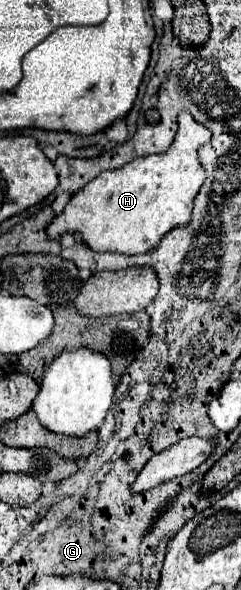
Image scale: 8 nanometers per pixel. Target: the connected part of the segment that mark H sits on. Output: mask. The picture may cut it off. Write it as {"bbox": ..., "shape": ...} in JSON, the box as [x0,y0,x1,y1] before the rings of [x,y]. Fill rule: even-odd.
{"bbox":[46,111,212,255],"shape":[[[182,111],[178,115],[178,133],[166,153],[134,159],[116,171],[102,171],[82,191],[72,195],[62,215],[58,215],[48,225],[46,229],[48,239],[60,239],[64,233],[80,233],[82,243],[86,243],[88,249],[98,251],[98,253],[112,251],[112,253],[122,253],[122,255],[140,255],[140,253],[152,251],[154,247],[158,247],[160,239],[168,231],[190,223],[194,197],[200,193],[204,179],[206,179],[206,171],[198,161],[198,147],[208,143],[210,137],[212,133],[202,123],[194,121],[194,117],[188,111]]]}

